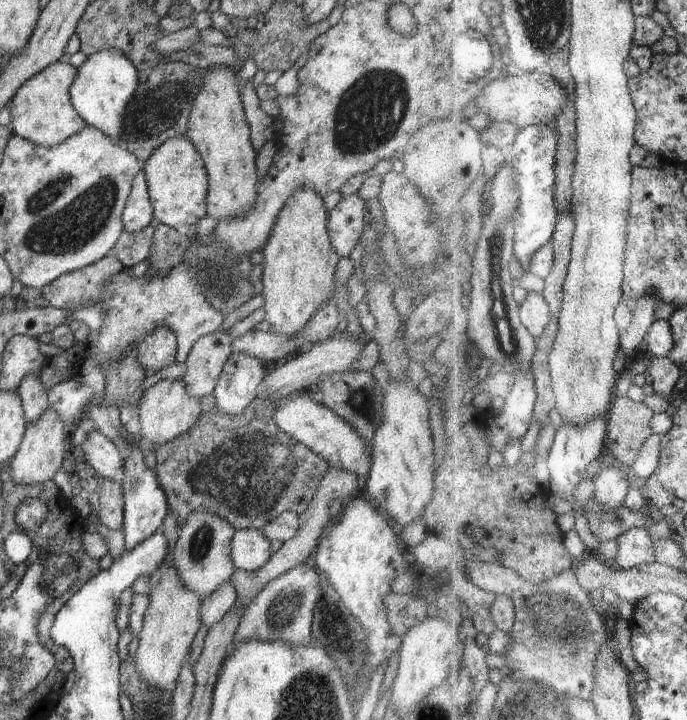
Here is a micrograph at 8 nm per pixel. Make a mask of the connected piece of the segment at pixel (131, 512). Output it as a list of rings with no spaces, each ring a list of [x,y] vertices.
[[[128,443],[126,448],[122,448],[121,454],[124,471],[121,482],[123,488],[123,526],[121,529],[124,533],[125,547],[133,549],[156,532],[168,513],[169,504],[167,496],[157,481],[157,476],[146,467],[143,452],[134,443]]]

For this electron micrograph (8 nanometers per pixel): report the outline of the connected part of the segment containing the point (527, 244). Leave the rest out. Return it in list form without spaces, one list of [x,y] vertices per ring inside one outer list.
[[[531,126],[520,131],[516,140],[516,152],[520,156],[515,171],[521,182],[521,201],[515,214],[515,253],[525,272],[531,272],[531,262],[536,254],[547,244],[552,243],[559,208],[556,204],[557,154],[559,151],[559,133],[556,127]]]

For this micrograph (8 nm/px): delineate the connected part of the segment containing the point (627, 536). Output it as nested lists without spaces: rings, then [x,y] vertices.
[[[634,527],[618,538],[619,553],[617,562],[623,569],[654,564],[657,560],[655,536],[647,529]]]

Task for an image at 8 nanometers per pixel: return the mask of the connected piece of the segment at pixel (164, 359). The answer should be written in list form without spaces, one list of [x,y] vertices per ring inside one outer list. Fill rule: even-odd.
[[[166,325],[142,337],[135,346],[138,362],[146,368],[162,368],[178,359],[178,339]]]

